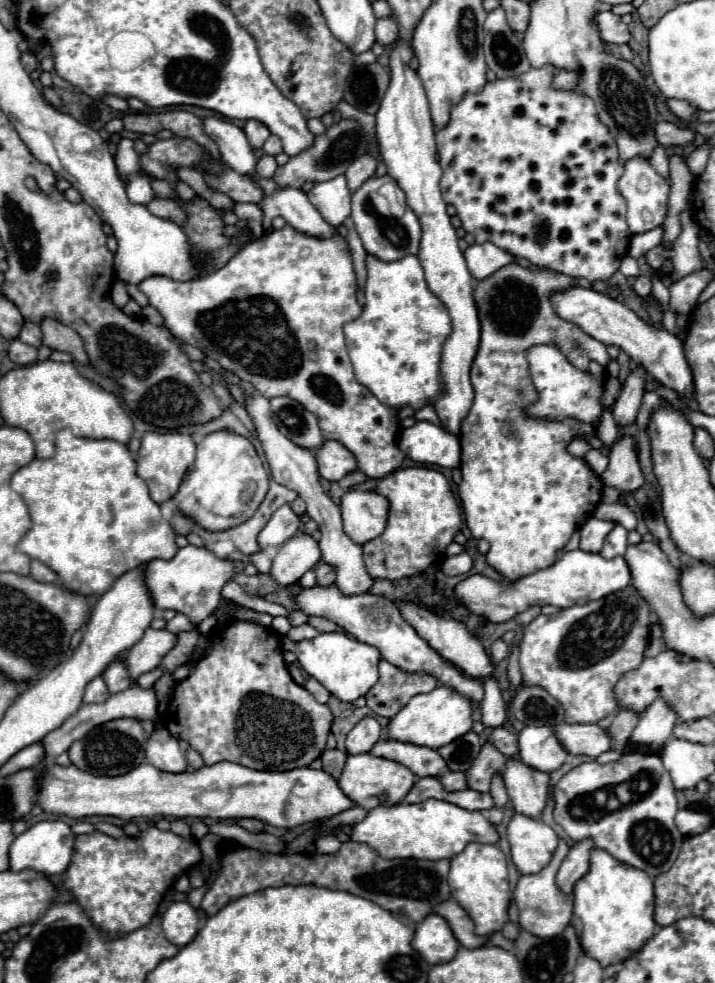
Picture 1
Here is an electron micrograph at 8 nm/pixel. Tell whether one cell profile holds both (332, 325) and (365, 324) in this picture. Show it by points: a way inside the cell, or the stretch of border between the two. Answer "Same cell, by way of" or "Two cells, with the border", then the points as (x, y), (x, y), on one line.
Two cells, with the border (362, 305), (362, 314), (359, 314), (359, 317), (355, 318), (354, 321), (347, 322), (343, 326), (347, 352), (353, 365), (356, 379), (382, 402)

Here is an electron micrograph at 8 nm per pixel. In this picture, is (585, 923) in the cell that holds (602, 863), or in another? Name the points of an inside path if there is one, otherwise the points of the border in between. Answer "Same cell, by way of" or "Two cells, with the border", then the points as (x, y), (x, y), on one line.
Same cell, by way of (609, 898)

